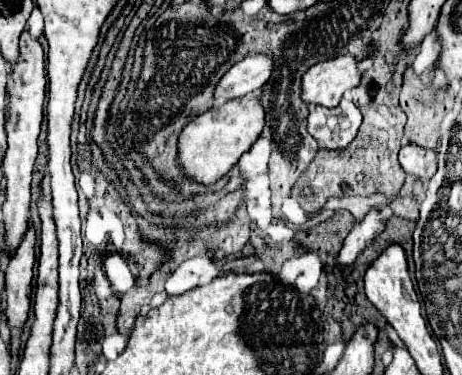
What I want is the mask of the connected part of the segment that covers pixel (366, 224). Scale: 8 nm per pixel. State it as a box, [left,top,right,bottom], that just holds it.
[337,209,385,267]

